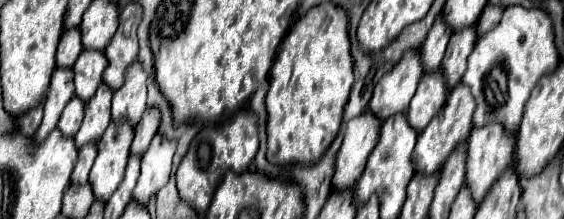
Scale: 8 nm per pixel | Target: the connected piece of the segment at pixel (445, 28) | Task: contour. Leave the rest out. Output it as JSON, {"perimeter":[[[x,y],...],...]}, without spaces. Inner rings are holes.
{"perimeter":[[[439,16],[439,18],[435,20],[431,32],[427,34],[423,46],[419,48],[421,64],[423,64],[425,72],[437,72],[437,70],[439,70],[451,34],[453,34],[451,26],[449,26],[449,24]]]}

